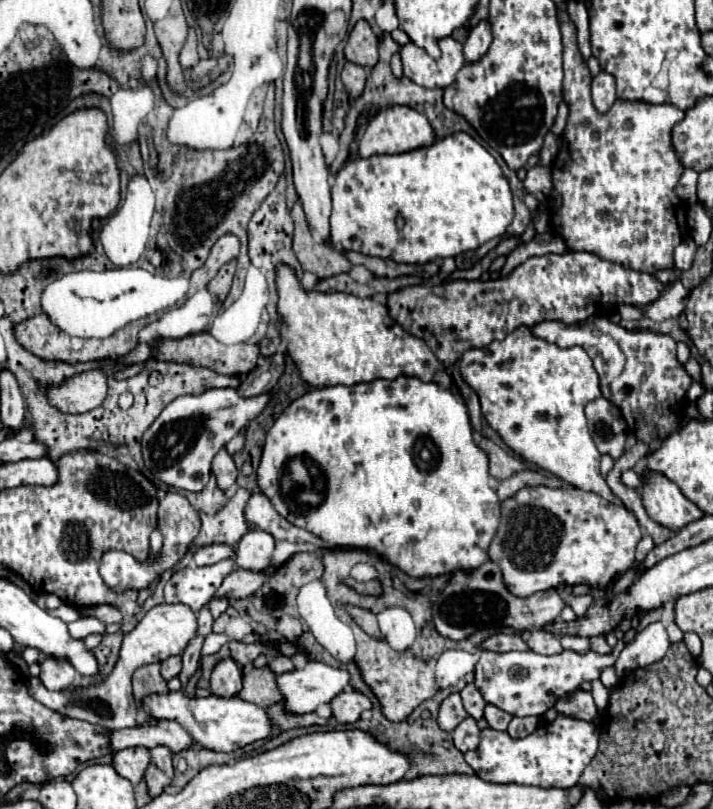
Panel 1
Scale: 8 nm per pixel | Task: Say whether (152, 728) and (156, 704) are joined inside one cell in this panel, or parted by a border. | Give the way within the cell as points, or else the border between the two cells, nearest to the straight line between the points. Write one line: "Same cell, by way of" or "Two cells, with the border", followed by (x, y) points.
Two cells, with the border (145, 716), (151, 716), (153, 717), (153, 719), (168, 719), (178, 721), (189, 732), (189, 735), (191, 735), (192, 740), (194, 741), (194, 744)

